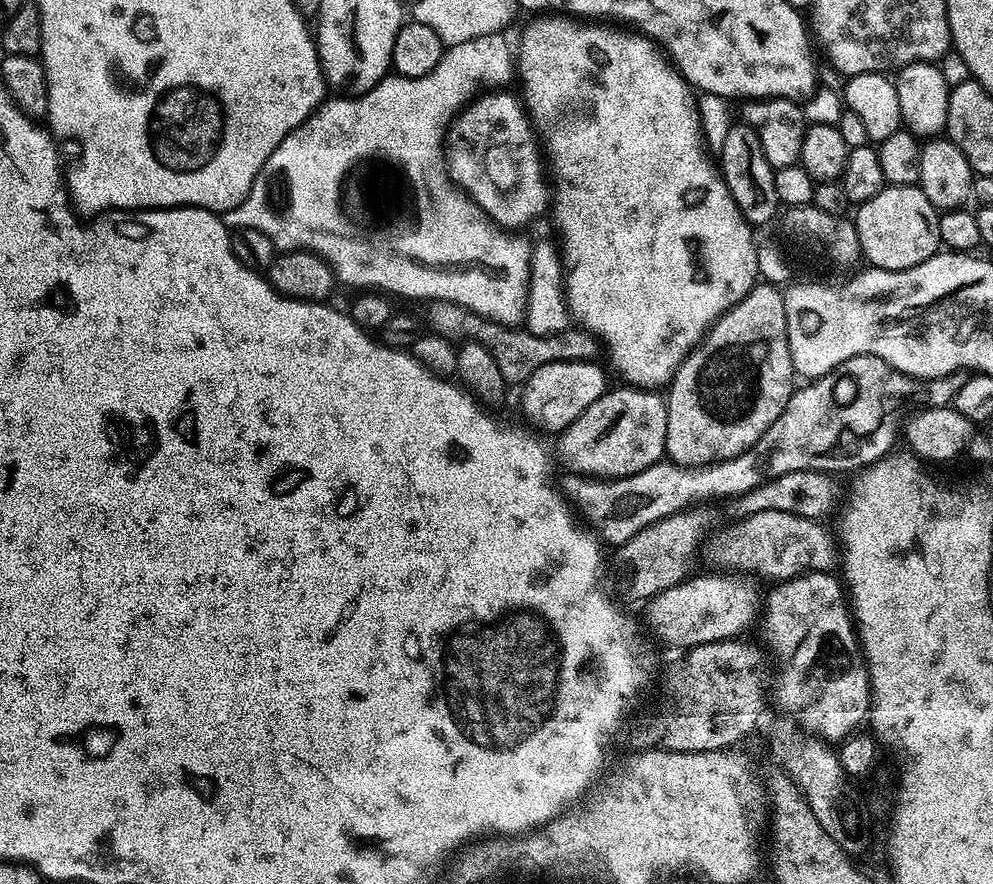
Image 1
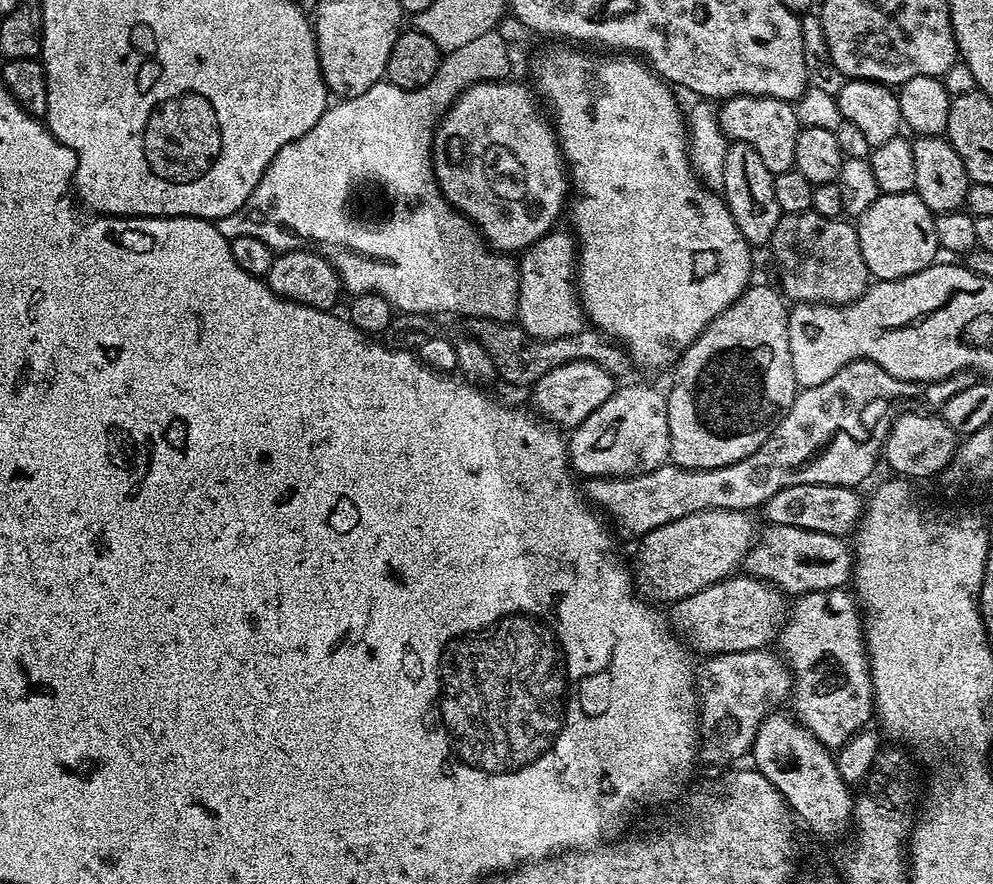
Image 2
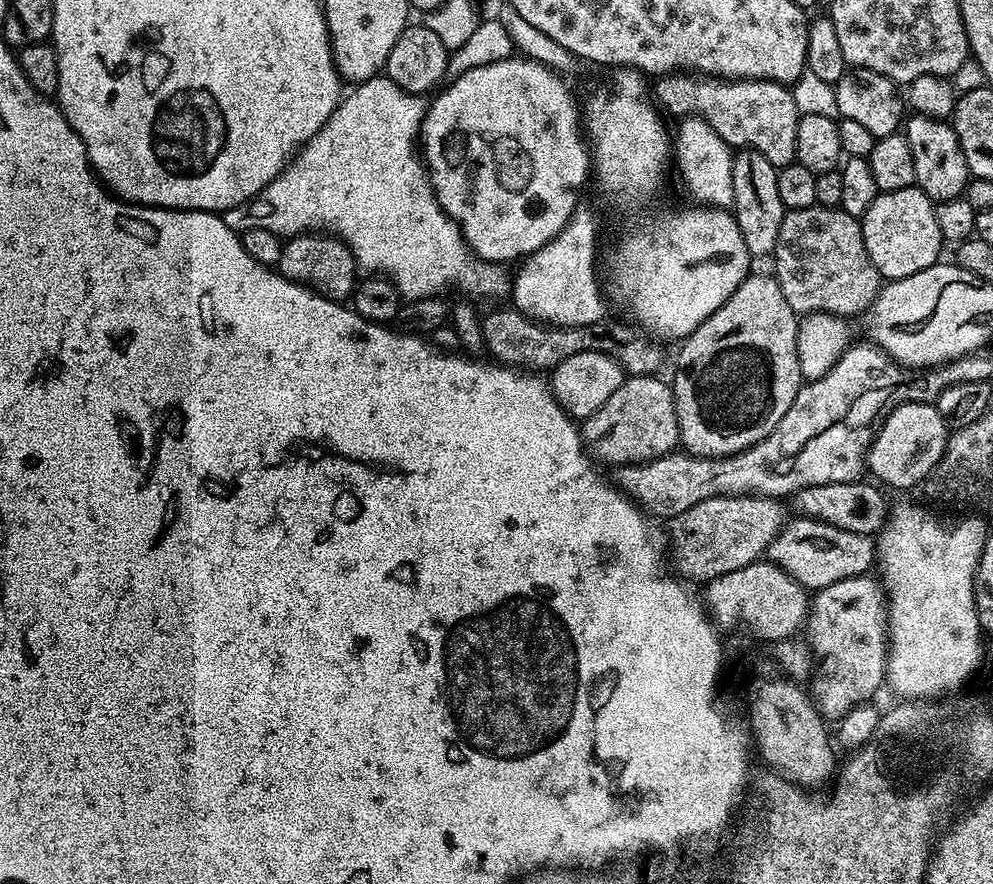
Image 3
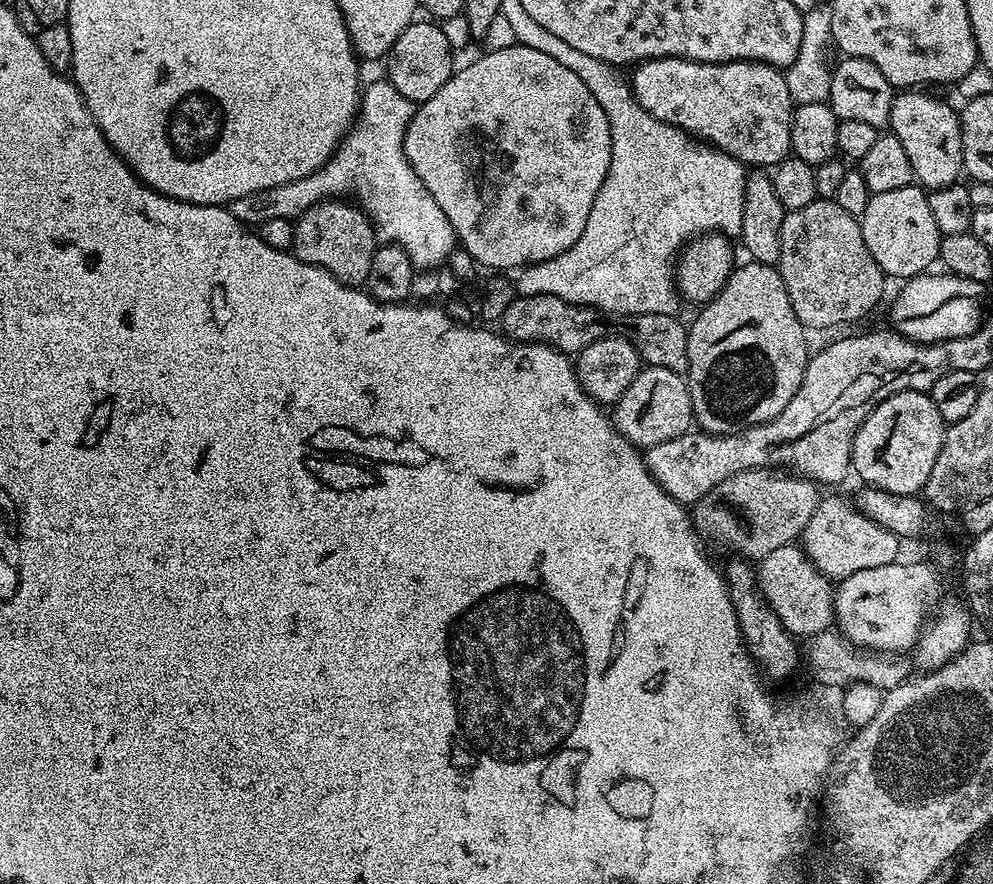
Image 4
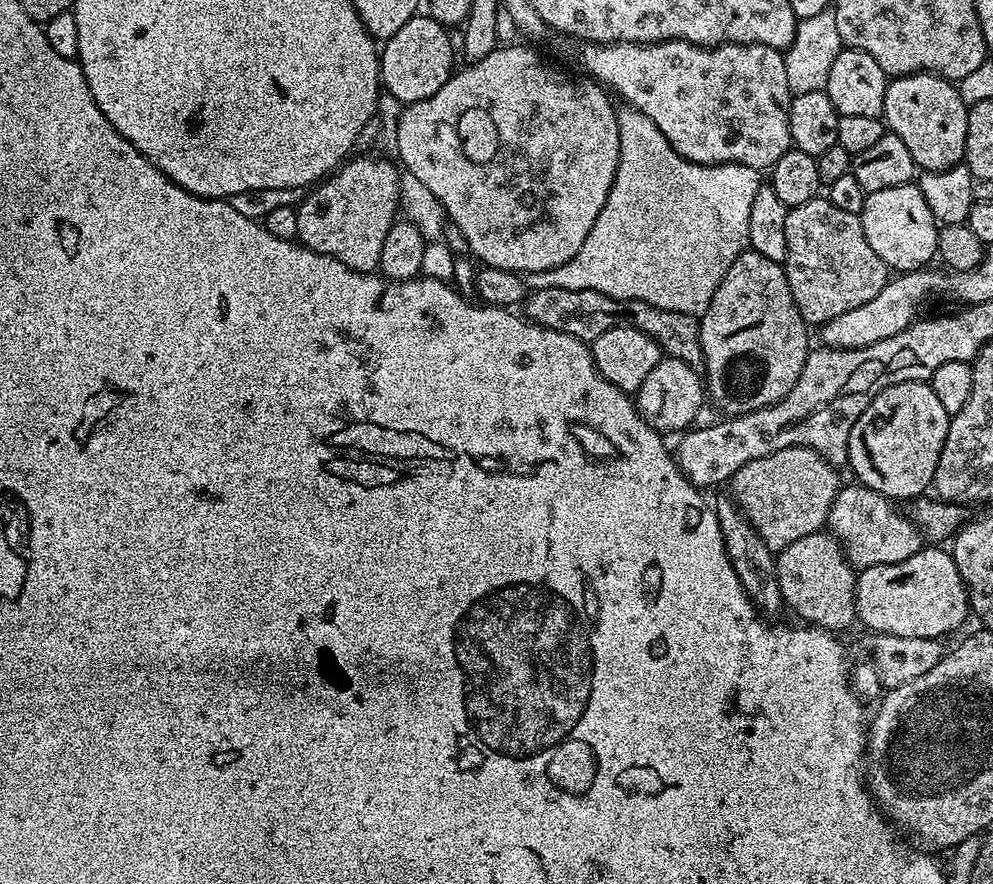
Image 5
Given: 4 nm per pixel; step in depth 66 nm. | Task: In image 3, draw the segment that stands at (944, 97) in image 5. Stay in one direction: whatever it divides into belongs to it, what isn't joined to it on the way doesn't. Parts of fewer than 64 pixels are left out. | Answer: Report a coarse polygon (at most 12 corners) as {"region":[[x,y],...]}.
{"region":[[912,114],[915,187],[961,199],[970,173],[951,123]]}

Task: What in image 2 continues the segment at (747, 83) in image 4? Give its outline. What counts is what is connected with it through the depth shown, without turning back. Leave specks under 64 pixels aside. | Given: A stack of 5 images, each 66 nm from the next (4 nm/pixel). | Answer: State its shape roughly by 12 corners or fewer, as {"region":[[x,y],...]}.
{"region":[[739,95],[719,105],[725,137],[795,169],[802,125],[789,101]]}

